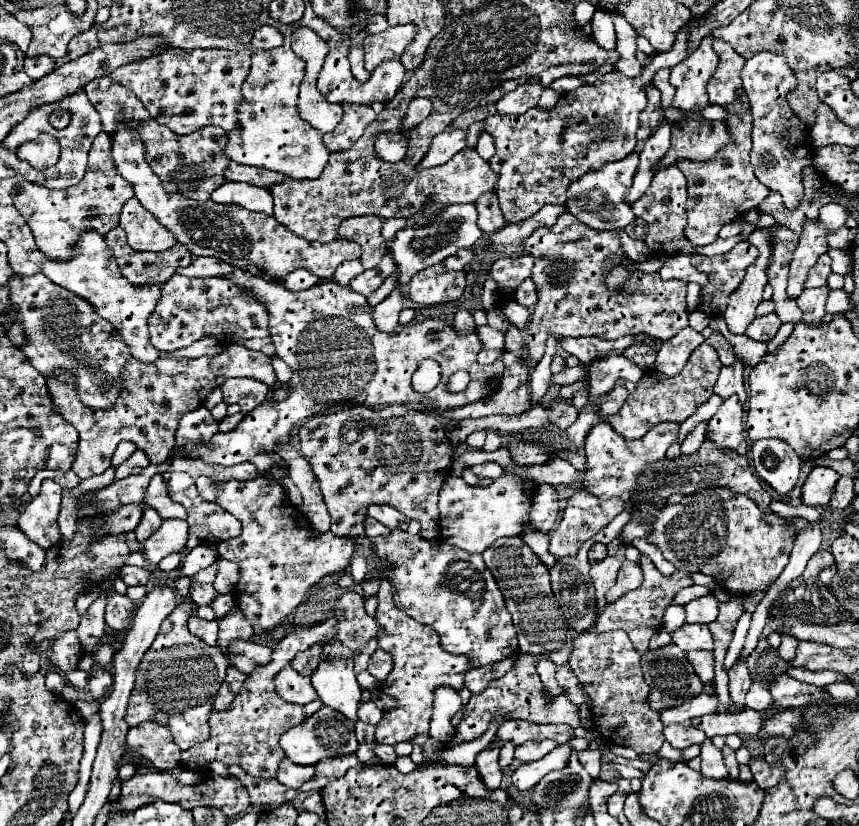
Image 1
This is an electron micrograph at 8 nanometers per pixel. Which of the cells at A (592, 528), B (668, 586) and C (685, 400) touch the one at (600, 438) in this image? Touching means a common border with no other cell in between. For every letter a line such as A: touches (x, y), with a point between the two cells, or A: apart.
A: touches (599, 497)
B: apart
C: touches (636, 438)

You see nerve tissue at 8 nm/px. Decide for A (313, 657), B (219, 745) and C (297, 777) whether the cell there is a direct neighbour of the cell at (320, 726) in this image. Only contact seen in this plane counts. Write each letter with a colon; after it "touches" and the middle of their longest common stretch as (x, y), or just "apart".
A: apart
B: touches (286, 732)
C: touches (298, 763)

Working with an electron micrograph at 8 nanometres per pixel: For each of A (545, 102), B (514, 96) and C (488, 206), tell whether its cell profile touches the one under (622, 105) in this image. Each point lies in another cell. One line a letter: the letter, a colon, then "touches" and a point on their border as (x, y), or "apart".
A: touches (551, 107)
B: touches (516, 113)
C: touches (500, 206)

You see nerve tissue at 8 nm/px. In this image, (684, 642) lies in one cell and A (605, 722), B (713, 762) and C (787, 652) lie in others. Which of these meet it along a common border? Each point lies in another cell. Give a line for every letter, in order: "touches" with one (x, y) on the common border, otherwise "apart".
A: apart
B: apart
C: apart

